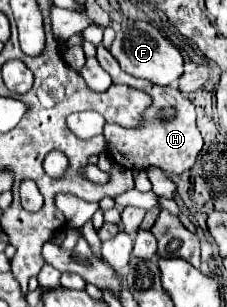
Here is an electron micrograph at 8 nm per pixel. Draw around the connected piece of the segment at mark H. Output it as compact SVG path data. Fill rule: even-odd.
M103 45L97 47L97 61L111 75L113 83L123 83L123 85L131 85L131 87L143 89L147 93L153 93L153 101L155 101L153 115L147 115L145 125L139 129L105 125L107 151L111 155L111 159L115 159L115 163L119 163L121 167L127 167L127 169L159 167L167 175L181 175L181 173L189 171L203 147L203 137L195 123L195 105L191 101L187 101L179 93L177 87L159 87L159 85L153 85L149 81L143 81L143 79L137 79L137 77L125 73L117 65L115 57ZM157 109L159 109L159 115L157 115Z

